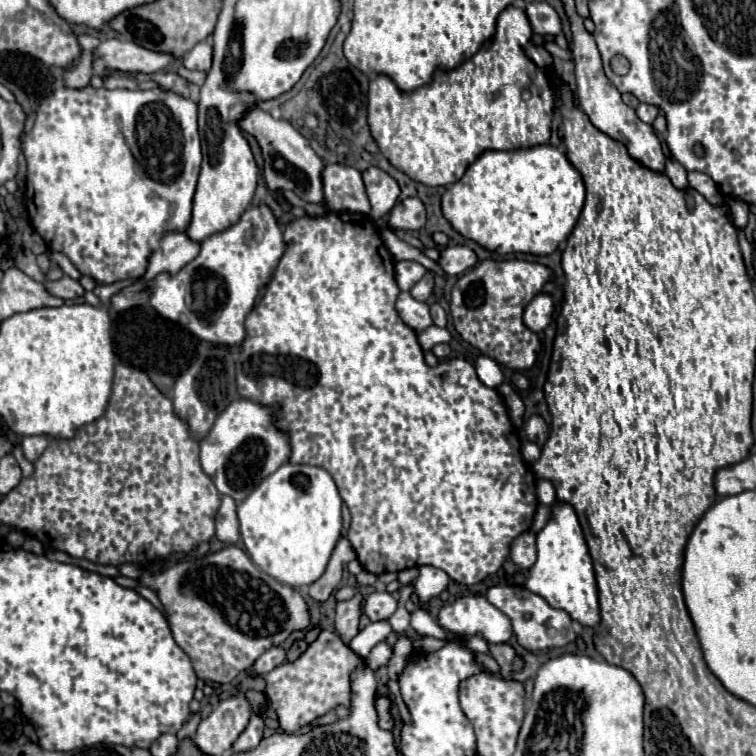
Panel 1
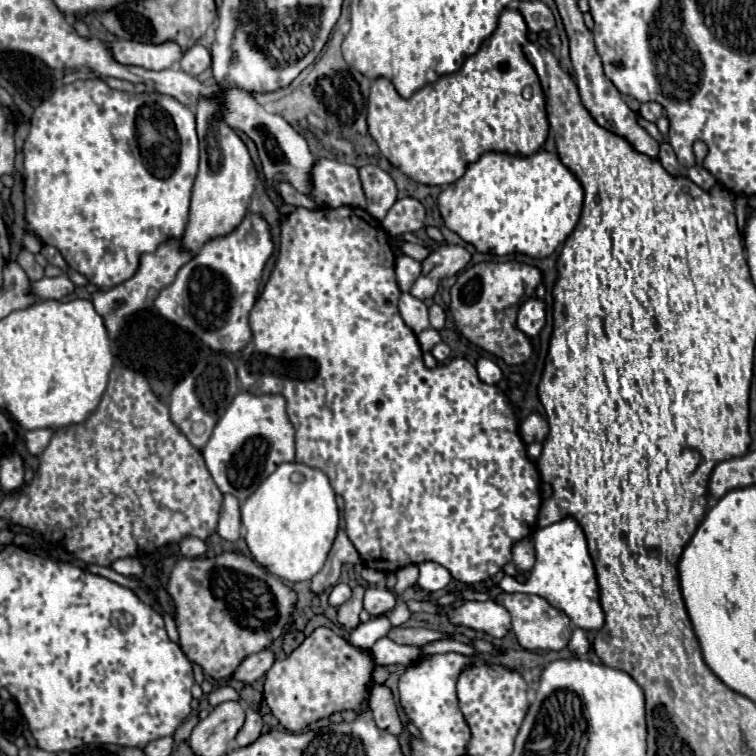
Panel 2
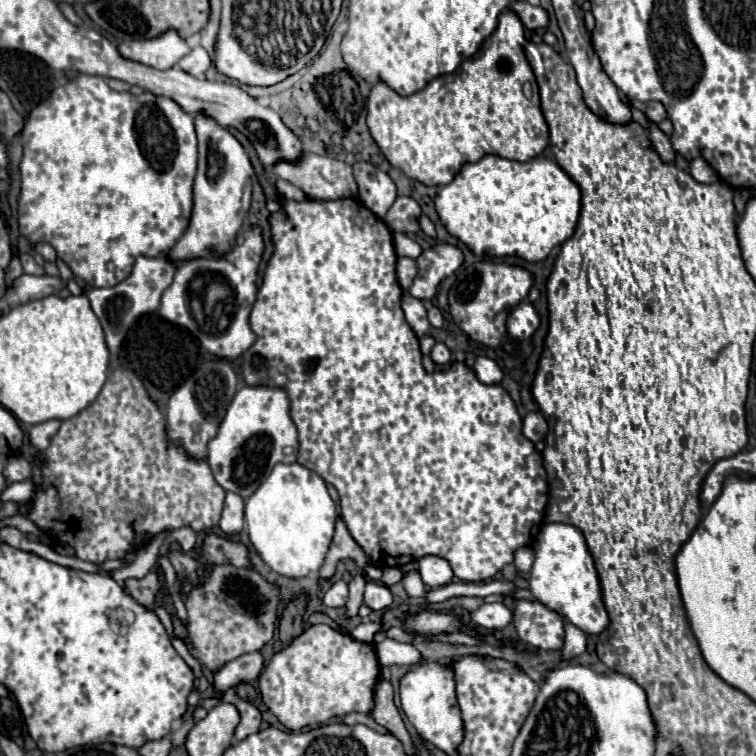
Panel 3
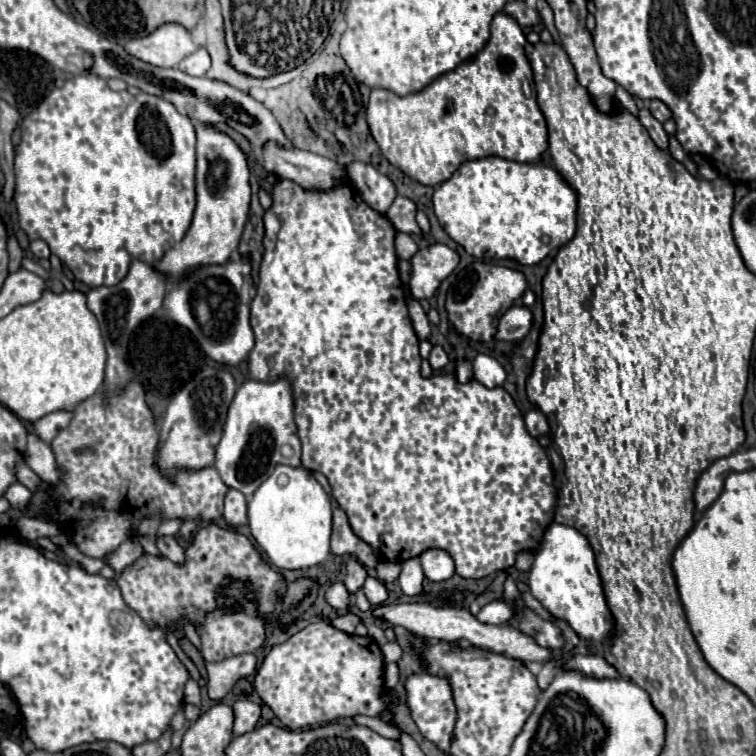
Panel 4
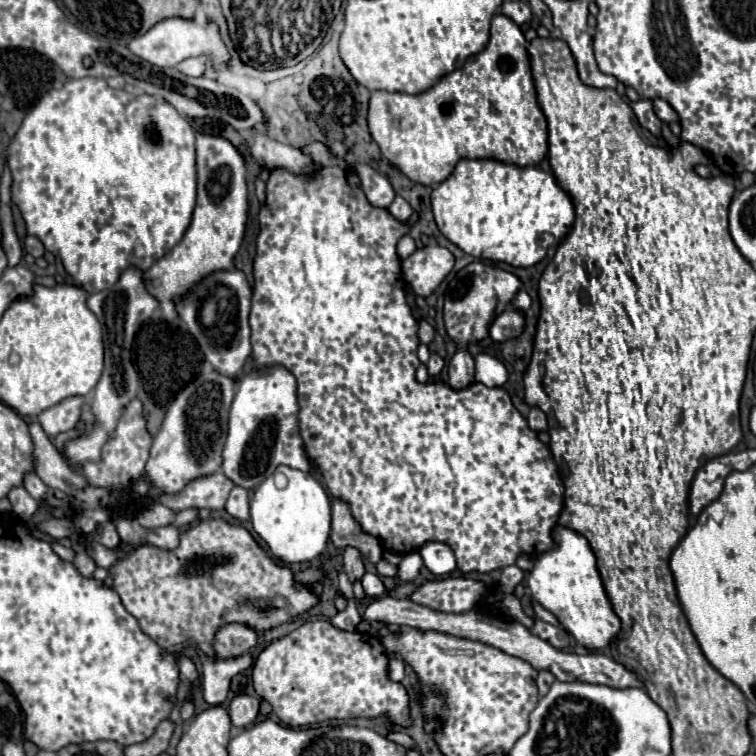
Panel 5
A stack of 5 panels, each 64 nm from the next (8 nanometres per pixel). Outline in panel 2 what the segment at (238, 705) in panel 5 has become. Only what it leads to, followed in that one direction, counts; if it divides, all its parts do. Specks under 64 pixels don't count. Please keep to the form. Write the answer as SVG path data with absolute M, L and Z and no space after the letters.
M248 708L246 710L246 722L244 722L244 726L240 728L240 732L236 734L236 738L234 738L234 742L238 744L238 746L246 746L248 742L254 742L258 736L260 736L260 732L262 732L262 716L256 712L256 710L252 710L252 708Z

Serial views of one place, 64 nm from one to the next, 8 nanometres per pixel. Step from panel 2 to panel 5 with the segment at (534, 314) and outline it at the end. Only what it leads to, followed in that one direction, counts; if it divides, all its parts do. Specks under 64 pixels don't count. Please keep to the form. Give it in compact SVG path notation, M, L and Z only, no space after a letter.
M506 308L500 316L494 318L494 324L490 326L490 338L494 342L504 342L508 338L516 338L524 328L524 318L518 310Z

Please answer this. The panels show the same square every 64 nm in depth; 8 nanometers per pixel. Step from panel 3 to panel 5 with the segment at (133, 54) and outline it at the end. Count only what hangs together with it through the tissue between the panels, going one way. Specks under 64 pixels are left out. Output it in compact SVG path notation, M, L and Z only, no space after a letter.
M166 18L166 20L160 20L158 24L152 26L152 30L148 30L144 36L138 36L130 42L130 50L156 64L156 66L166 66L166 68L174 68L176 64L180 64L182 60L186 58L192 58L192 56L206 56L208 58L208 66L212 68L226 68L228 66L228 60L230 60L230 54L220 38L220 32L218 32L218 26L214 22L208 22L208 24L198 24L194 20L188 20L188 18Z

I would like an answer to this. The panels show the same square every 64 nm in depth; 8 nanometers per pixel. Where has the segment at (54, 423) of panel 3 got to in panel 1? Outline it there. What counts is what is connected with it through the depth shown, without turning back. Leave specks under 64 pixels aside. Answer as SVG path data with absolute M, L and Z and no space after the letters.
M26 436L24 440L22 440L22 450L24 450L24 456L30 460L30 462L34 462L42 452L44 452L44 448L48 446L48 436Z

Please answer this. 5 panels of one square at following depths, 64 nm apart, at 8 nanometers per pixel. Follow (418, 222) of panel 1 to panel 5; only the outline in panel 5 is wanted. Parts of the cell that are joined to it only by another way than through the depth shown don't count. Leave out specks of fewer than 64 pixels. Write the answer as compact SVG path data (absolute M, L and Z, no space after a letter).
M396 196L388 210L390 210L390 214L392 214L394 218L398 218L398 220L402 220L402 222L412 216L412 208L410 208L410 204L408 204L402 196Z

